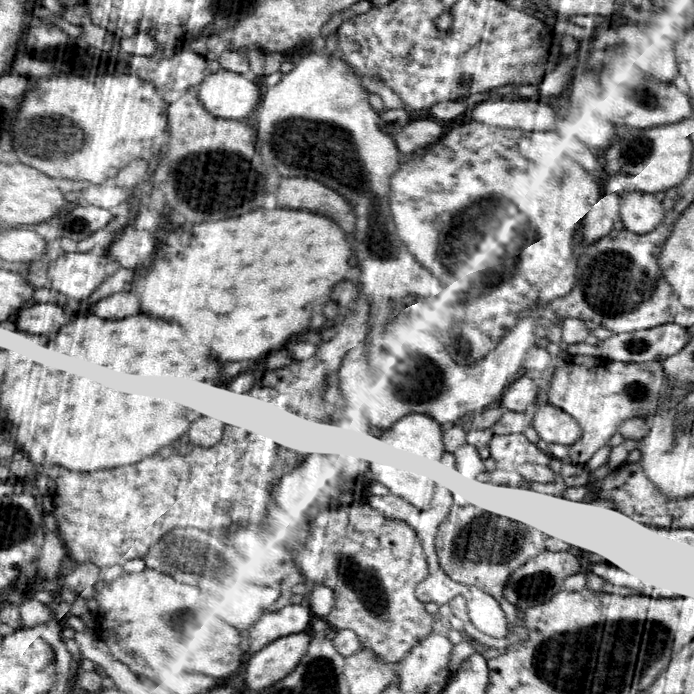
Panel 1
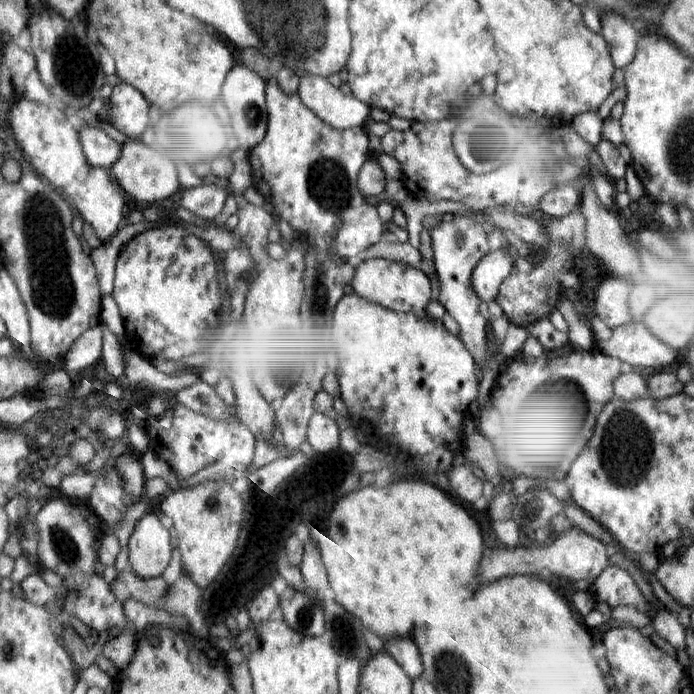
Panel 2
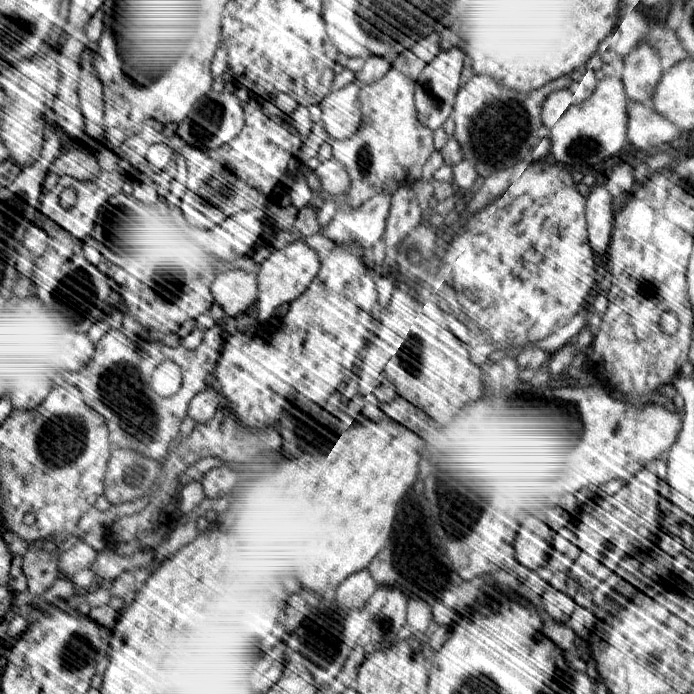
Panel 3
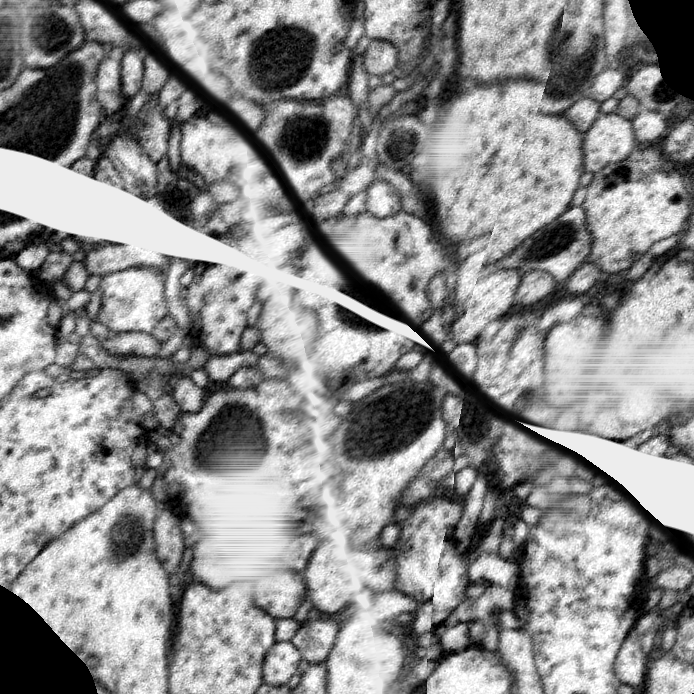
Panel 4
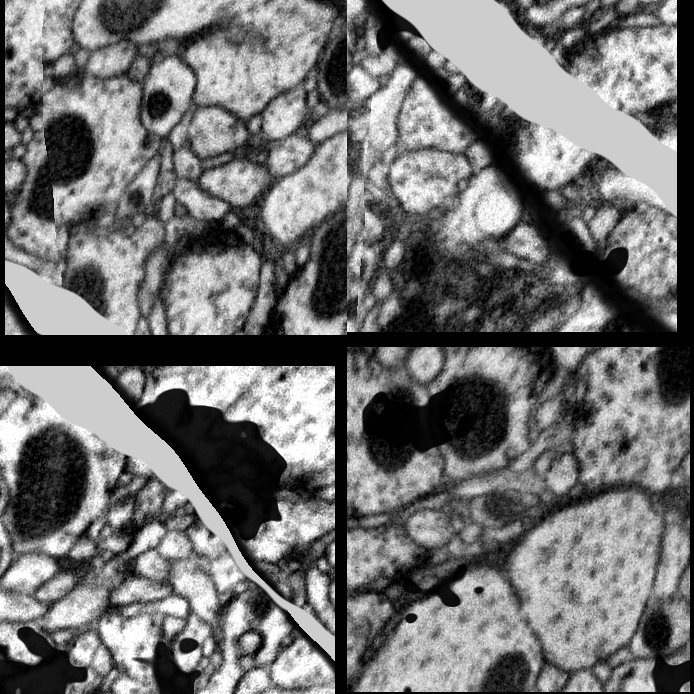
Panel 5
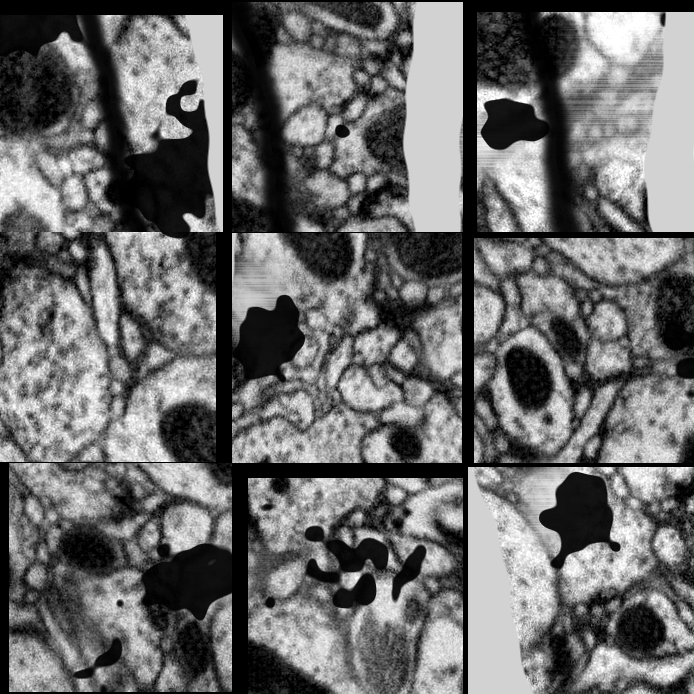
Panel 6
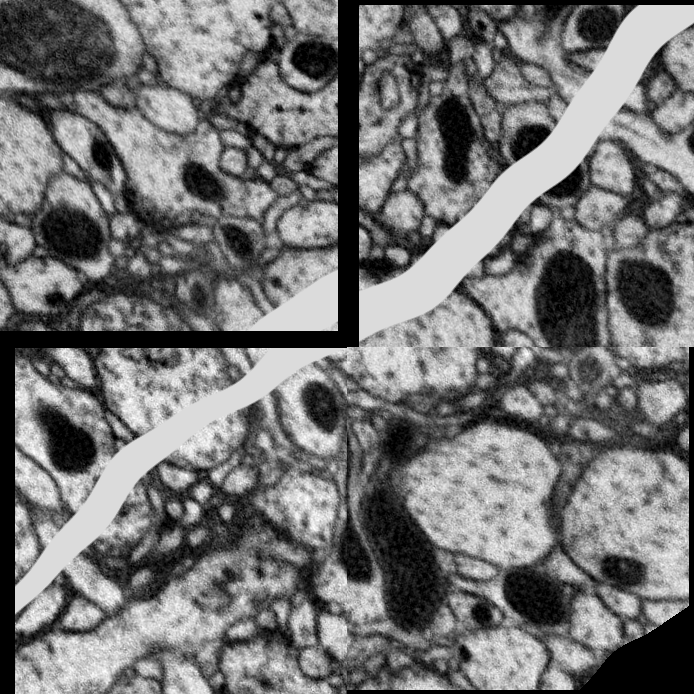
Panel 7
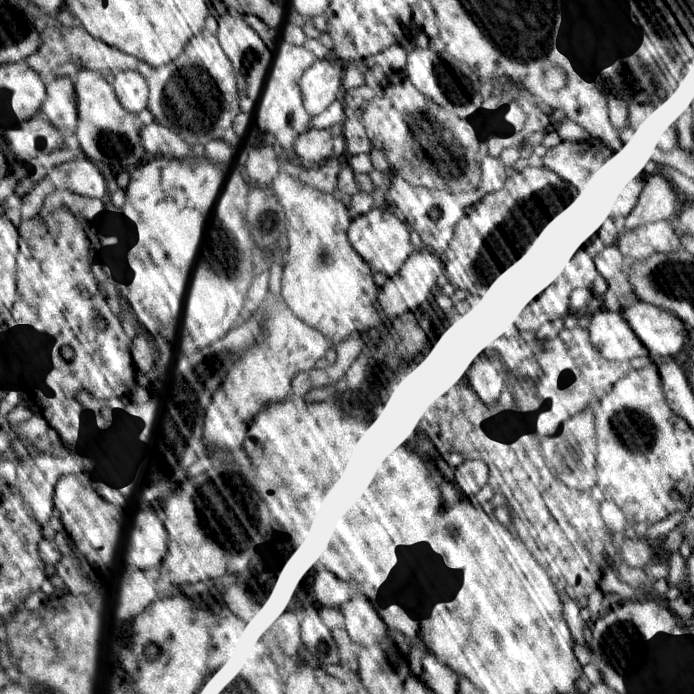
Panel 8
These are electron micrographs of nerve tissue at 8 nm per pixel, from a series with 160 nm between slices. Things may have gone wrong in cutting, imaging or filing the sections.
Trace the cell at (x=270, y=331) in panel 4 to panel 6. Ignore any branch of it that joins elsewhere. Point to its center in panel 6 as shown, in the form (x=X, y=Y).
(x=622, y=28)

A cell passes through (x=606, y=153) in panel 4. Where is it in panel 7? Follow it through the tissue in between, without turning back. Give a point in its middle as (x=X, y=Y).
(x=593, y=626)

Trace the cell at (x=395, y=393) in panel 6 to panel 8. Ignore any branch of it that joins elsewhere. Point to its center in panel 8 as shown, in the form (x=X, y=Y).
(x=590, y=167)

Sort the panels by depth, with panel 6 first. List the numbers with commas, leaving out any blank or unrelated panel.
6, 1, 8, 3, 7, 2, 5, 4

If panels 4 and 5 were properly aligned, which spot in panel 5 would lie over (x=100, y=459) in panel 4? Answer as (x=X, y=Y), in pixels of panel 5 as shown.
(x=32, y=61)

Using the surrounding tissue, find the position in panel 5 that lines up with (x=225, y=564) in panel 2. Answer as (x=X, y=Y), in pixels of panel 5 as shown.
(x=406, y=205)

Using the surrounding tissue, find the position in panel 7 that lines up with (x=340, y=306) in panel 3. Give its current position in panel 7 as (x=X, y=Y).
(x=291, y=269)

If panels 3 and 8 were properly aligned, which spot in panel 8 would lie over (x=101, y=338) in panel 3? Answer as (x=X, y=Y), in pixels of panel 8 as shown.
(x=593, y=334)

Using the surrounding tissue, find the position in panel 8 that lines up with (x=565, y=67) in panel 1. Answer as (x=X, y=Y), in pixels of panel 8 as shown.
(x=65, y=229)

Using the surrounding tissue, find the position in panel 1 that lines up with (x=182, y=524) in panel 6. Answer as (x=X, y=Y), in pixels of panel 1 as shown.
(x=242, y=97)

